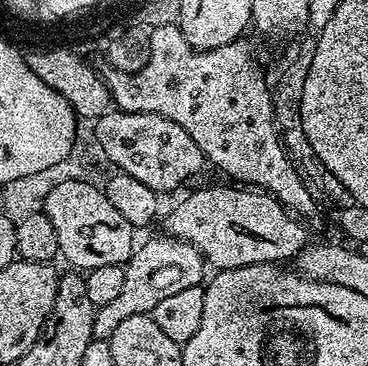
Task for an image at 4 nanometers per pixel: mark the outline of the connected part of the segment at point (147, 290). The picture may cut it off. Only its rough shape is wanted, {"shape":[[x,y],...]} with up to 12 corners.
{"shape":[[175,236],[139,245],[126,286],[97,308],[92,331],[107,342],[126,318],[205,279],[198,249]]}

